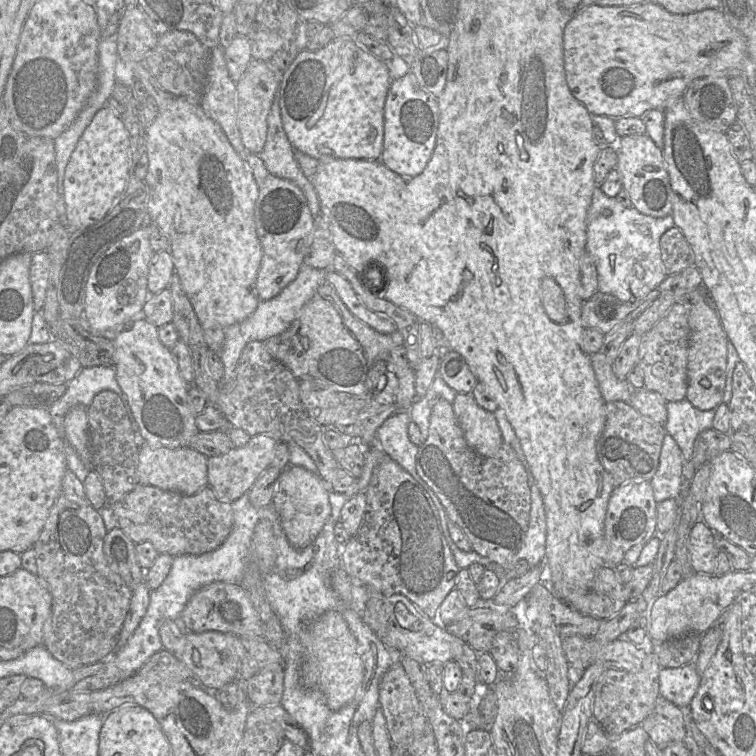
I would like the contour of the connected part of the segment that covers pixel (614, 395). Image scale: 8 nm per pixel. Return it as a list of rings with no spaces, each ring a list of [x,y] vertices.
[[[601,352],[590,355],[590,360],[604,400],[629,402],[636,389],[627,379],[620,379],[614,374],[613,363],[609,363]]]

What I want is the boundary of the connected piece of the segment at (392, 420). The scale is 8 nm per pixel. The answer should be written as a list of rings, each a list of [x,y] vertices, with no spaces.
[[[407,412],[396,413],[386,419],[377,431],[377,443],[383,452],[396,461],[425,490],[437,506],[442,506],[435,493],[419,477],[416,470],[419,447],[408,436],[411,417]]]

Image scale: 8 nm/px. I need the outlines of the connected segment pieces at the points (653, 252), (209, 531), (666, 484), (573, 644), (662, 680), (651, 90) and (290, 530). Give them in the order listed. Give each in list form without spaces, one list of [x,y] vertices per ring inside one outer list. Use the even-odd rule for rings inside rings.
[[[595,187],[587,215],[586,252],[593,258],[597,269],[598,291],[611,294],[622,302],[634,302],[657,288],[667,277],[661,258],[660,238],[671,227],[674,220],[671,215],[652,217],[640,213],[636,208],[624,207],[614,197],[608,197]]]
[[[137,485],[112,505],[117,527],[136,544],[149,542],[161,554],[170,556],[201,555],[218,548],[230,534],[233,524],[231,503],[217,499],[209,486],[193,495]]]
[[[666,433],[660,455],[659,466],[651,479],[654,498],[657,503],[666,499],[675,499],[681,485],[684,456],[674,438]]]
[[[563,637],[562,649],[568,663],[576,670],[585,670],[591,664],[601,662],[605,669],[637,672],[646,658],[641,647],[619,639],[600,643],[594,638]]]
[[[691,662],[678,668],[661,668],[659,671],[660,698],[670,701],[679,709],[689,709],[700,683],[696,663]]]
[[[648,1],[632,6],[600,6],[592,4],[580,10],[567,23],[563,31],[563,65],[566,82],[572,95],[587,109],[590,114],[603,115],[617,120],[626,116],[641,118],[651,109],[666,109],[673,101],[683,98],[689,83],[703,76],[740,75],[746,56],[744,38],[727,22],[720,9],[704,9],[691,14],[673,14],[665,10],[655,1]]]
[[[288,466],[280,477],[271,504],[279,516],[281,526],[289,543],[293,547],[302,549],[311,545],[323,529],[331,515],[330,491],[333,490],[328,490],[327,484],[317,474],[301,466]]]

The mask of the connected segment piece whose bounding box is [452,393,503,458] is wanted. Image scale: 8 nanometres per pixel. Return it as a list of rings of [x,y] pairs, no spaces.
[[[458,393],[452,407],[467,444],[481,457],[493,456],[503,443],[494,414],[479,407],[472,394]]]

